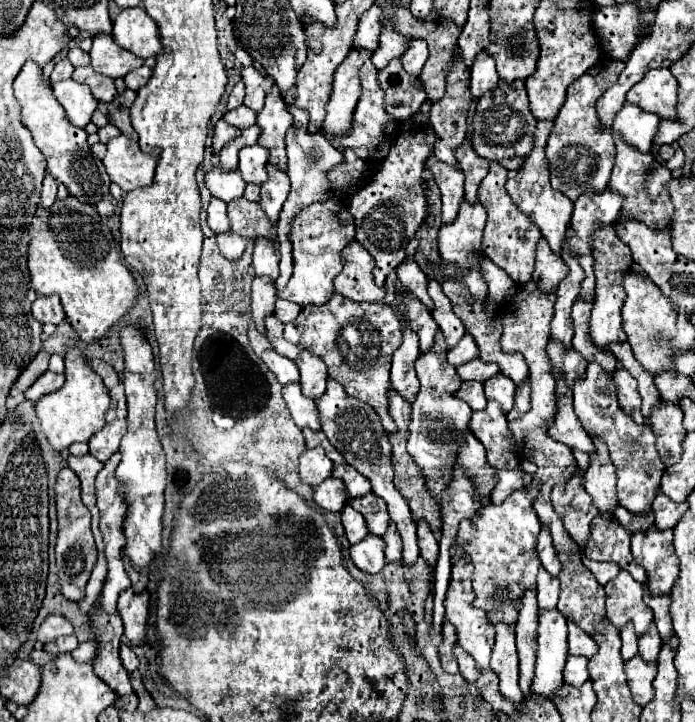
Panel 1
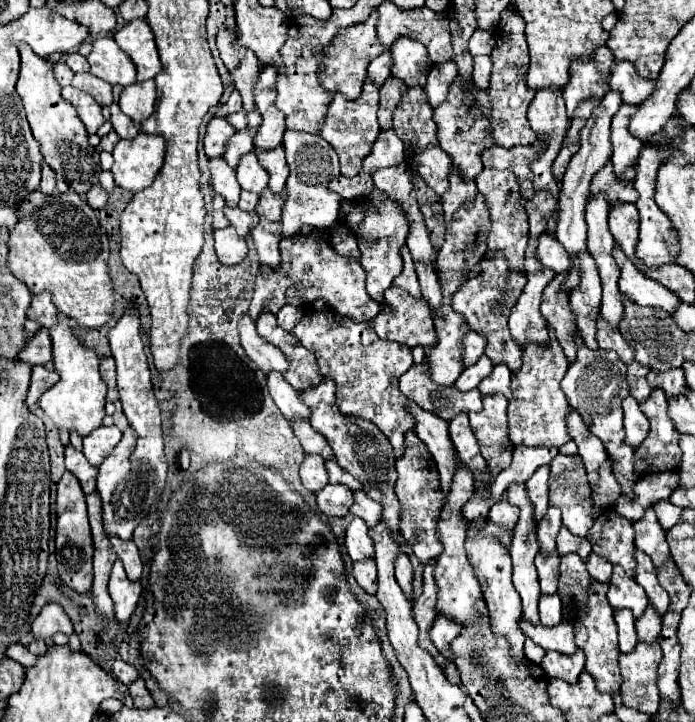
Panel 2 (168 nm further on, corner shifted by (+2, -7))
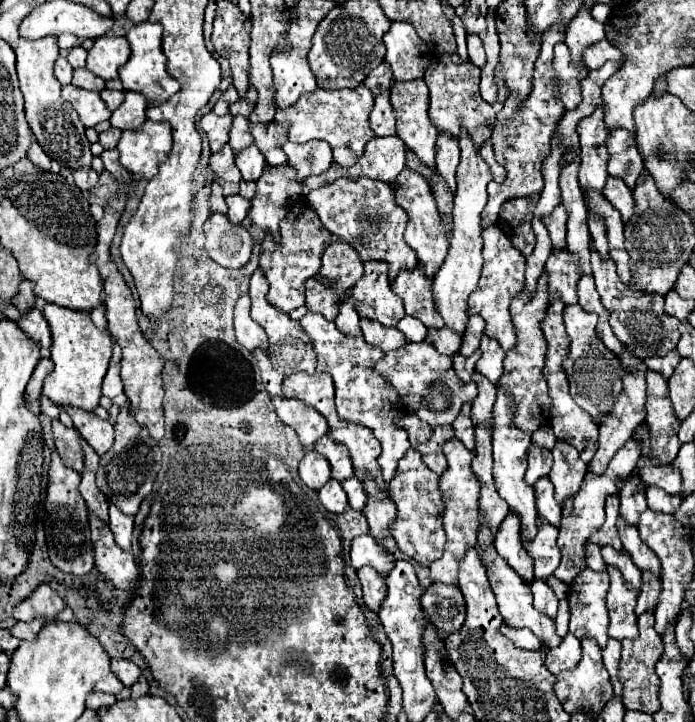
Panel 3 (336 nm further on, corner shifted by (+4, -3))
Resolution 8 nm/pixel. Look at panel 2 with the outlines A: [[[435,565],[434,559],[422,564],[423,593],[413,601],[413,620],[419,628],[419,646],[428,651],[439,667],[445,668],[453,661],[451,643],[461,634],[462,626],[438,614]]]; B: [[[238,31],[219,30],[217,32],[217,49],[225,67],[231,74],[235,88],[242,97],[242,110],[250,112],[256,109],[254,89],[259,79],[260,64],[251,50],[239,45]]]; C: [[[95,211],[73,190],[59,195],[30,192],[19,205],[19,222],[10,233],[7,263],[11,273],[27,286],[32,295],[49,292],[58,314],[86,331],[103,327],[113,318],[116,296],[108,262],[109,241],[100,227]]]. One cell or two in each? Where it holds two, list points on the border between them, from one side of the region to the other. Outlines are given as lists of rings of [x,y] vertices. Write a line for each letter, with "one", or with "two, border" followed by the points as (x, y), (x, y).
A: two, border (437, 613), (428, 631), (428, 637), (436, 649), (448, 661)
B: one
C: one

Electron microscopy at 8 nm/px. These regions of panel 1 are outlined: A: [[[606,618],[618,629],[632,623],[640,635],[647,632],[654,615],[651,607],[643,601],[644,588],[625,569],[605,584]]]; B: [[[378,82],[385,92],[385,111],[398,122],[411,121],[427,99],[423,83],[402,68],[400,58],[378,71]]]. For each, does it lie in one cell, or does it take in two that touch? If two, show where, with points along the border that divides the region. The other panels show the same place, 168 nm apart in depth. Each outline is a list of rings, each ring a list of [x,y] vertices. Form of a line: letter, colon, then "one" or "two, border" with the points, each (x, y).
A: one
B: one

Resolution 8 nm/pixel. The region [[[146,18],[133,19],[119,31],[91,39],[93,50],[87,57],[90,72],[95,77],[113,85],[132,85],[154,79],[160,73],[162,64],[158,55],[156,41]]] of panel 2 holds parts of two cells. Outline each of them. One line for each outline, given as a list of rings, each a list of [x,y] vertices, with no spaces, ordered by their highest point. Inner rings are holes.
[[[146,18],[133,19],[113,32],[117,46],[135,64],[137,80],[142,82],[154,79],[160,73],[162,64],[158,55],[156,41]]]
[[[112,34],[91,39],[93,50],[87,57],[90,72],[95,77],[113,85],[136,83],[137,73],[131,58],[117,46]]]

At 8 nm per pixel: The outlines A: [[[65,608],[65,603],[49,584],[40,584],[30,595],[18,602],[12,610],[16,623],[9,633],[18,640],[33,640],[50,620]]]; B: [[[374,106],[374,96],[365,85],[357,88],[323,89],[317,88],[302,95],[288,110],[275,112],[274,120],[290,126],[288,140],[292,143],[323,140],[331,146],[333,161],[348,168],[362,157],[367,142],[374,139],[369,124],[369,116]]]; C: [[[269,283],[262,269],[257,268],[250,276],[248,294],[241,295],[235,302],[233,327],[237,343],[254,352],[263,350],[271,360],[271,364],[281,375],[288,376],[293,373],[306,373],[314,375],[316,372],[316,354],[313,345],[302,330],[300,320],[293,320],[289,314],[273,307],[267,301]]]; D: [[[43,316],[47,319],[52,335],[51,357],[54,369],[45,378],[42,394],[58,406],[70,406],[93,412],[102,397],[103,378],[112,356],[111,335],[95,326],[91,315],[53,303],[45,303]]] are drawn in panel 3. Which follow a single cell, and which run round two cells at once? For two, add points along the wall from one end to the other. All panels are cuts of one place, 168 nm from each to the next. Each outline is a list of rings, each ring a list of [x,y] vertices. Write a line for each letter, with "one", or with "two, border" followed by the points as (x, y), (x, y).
A: two, border (49, 620), (46, 617), (36, 616), (27, 621), (17, 621)
B: one
C: two, border (248, 293), (250, 299), (249, 315), (263, 329), (267, 337), (268, 347), (266, 351)
D: one

